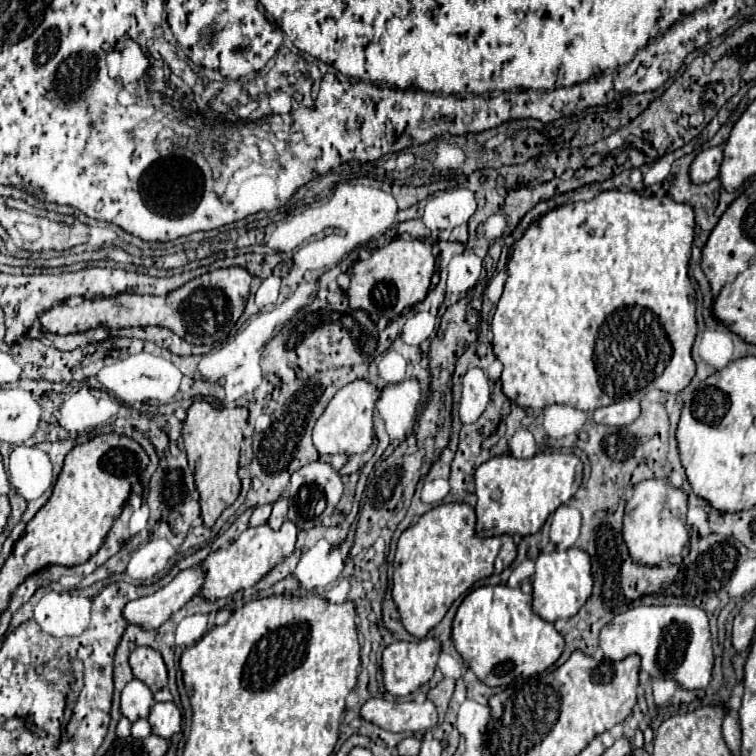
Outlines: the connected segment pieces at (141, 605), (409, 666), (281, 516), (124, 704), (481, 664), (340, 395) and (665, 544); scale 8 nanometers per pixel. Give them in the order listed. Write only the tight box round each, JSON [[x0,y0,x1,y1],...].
[[123,565,205,629],[383,637,441,697],[267,497,289,529],[121,679,155,723],[453,585,565,687],[313,379,381,455],[623,479,689,565]]

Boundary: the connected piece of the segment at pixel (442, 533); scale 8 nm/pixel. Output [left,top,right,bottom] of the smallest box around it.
[393,503,517,637]

